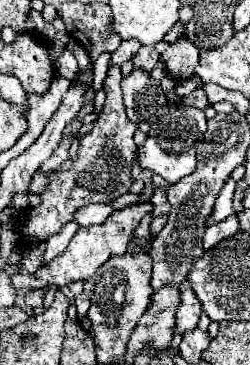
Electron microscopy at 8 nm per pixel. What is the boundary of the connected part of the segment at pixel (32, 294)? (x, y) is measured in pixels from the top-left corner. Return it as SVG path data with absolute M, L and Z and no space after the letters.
M37 288L37 290L29 290L25 294L25 308L35 308L35 306L41 306L43 304L43 296L45 296L47 288Z

